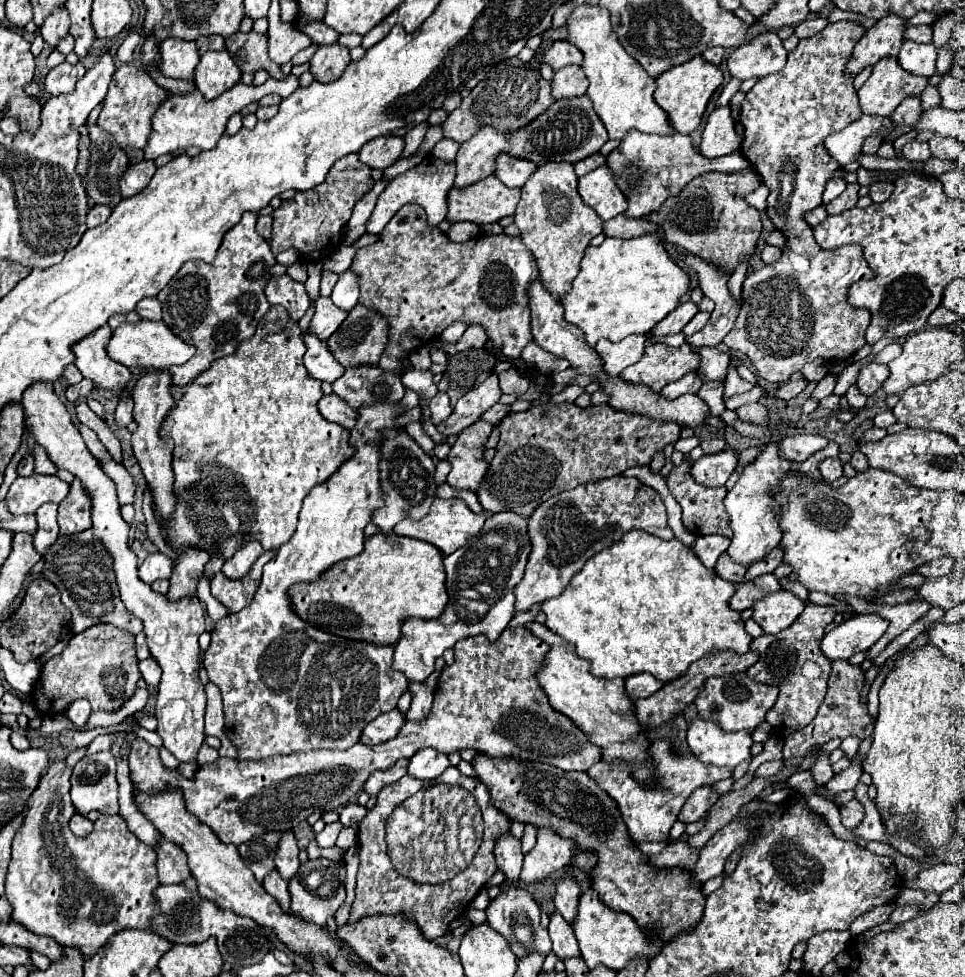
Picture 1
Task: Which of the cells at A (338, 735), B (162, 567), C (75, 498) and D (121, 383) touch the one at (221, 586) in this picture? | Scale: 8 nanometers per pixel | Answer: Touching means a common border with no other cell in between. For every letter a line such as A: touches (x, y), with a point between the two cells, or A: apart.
A: touches (256, 589)
B: apart
C: apart
D: apart

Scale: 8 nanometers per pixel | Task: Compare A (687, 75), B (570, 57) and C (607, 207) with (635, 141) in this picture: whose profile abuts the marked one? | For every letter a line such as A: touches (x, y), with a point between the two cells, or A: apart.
A: touches (682, 133)
B: apart
C: touches (617, 185)

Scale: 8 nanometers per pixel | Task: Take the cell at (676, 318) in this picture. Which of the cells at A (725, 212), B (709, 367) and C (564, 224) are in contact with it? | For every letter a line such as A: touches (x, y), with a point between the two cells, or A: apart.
A: apart
B: apart
C: apart

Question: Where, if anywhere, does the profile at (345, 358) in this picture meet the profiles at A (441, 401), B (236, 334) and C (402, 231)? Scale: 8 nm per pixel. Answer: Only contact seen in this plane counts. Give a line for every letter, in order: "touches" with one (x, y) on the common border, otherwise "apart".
A: apart
B: apart
C: touches (386, 324)

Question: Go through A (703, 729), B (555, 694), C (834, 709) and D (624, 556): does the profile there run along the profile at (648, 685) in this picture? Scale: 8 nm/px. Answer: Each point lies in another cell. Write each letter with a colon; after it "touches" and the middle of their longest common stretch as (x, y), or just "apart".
A: apart
B: touches (626, 693)
C: apart
D: touches (649, 673)

